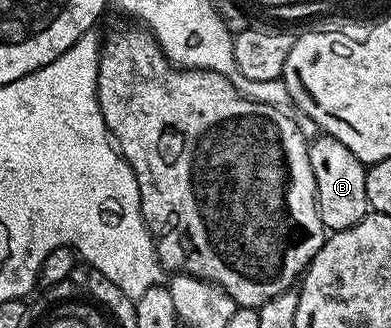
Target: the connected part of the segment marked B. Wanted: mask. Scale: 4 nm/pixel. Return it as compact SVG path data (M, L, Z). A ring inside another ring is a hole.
M319 135L319 138L312 140L307 146L315 182L317 183L317 211L321 215L321 223L324 229L334 231L336 229L348 229L361 219L365 219L369 212L367 196L365 195L365 179L367 178L368 166L345 147L337 139L326 135Z

